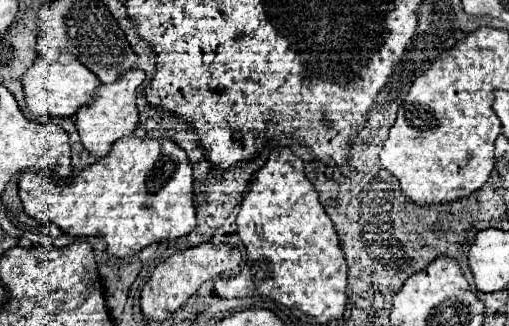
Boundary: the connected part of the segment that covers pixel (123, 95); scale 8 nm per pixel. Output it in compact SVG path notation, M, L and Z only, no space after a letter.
M129 70L125 72L119 80L111 82L111 84L99 84L91 96L91 100L81 106L75 114L75 126L81 138L81 144L97 158L103 158L109 154L111 146L123 138L123 136L131 136L133 130L139 126L139 114L137 114L137 106L135 106L135 98L137 98L137 86L145 80L145 72L143 70Z

